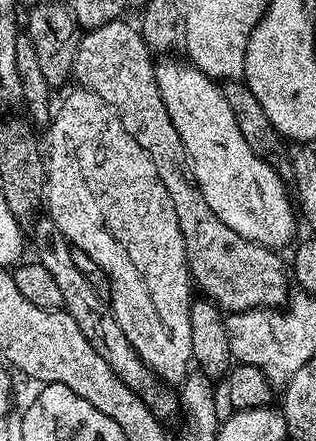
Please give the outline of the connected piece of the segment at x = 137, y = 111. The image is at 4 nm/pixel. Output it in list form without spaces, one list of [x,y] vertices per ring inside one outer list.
[[[124,21],[102,24],[81,37],[72,69],[75,81],[80,81],[77,83],[83,89],[95,90],[102,96],[105,104],[120,116],[126,132],[147,149],[154,168],[158,168],[158,176],[166,184],[170,204],[174,204],[178,215],[178,228],[182,228],[188,272],[195,289],[224,312],[284,306],[290,295],[290,274],[285,259],[283,262],[273,247],[238,236],[234,228],[226,228],[214,216],[188,167],[182,136],[178,136],[178,128],[174,128],[174,120],[170,120],[170,112],[162,104],[153,51],[144,43],[139,29]]]

